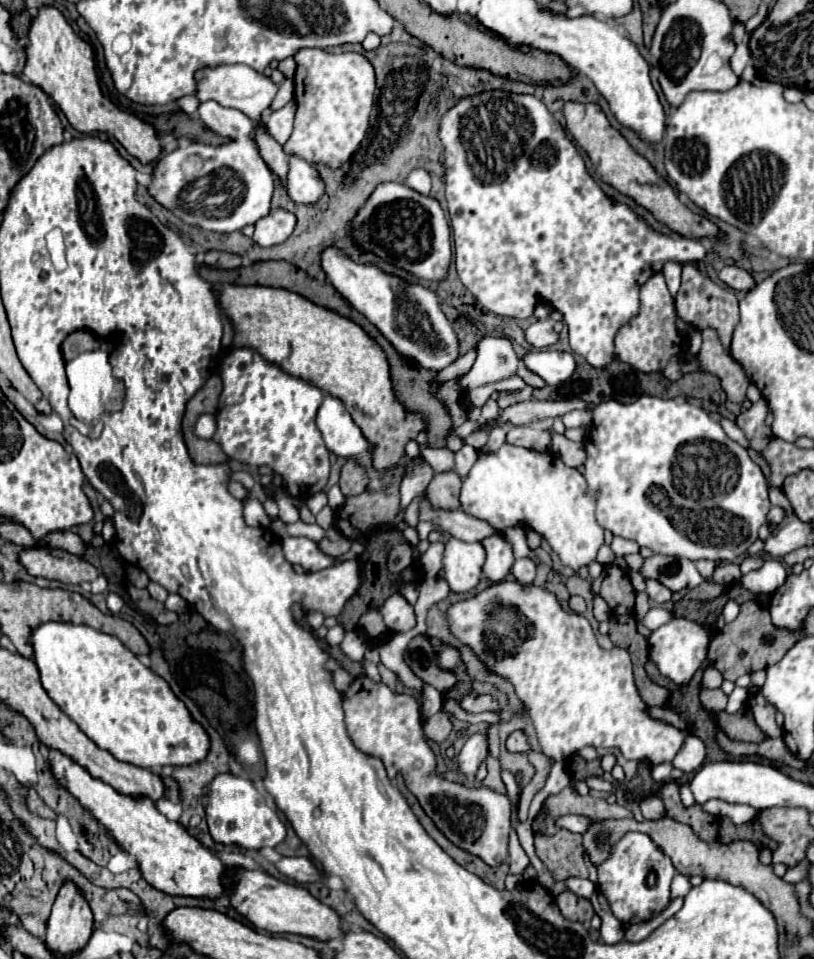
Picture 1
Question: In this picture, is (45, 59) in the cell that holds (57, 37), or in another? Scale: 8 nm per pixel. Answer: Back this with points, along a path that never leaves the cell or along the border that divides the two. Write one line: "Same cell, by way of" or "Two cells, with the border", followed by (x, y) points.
Same cell, by way of (50, 46)

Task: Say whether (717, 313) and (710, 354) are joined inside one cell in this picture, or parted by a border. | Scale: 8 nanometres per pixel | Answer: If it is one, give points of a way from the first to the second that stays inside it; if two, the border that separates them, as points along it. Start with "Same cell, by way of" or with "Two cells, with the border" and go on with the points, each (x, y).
Two cells, with the border (699, 332), (703, 329), (714, 329), (725, 351), (731, 354)

